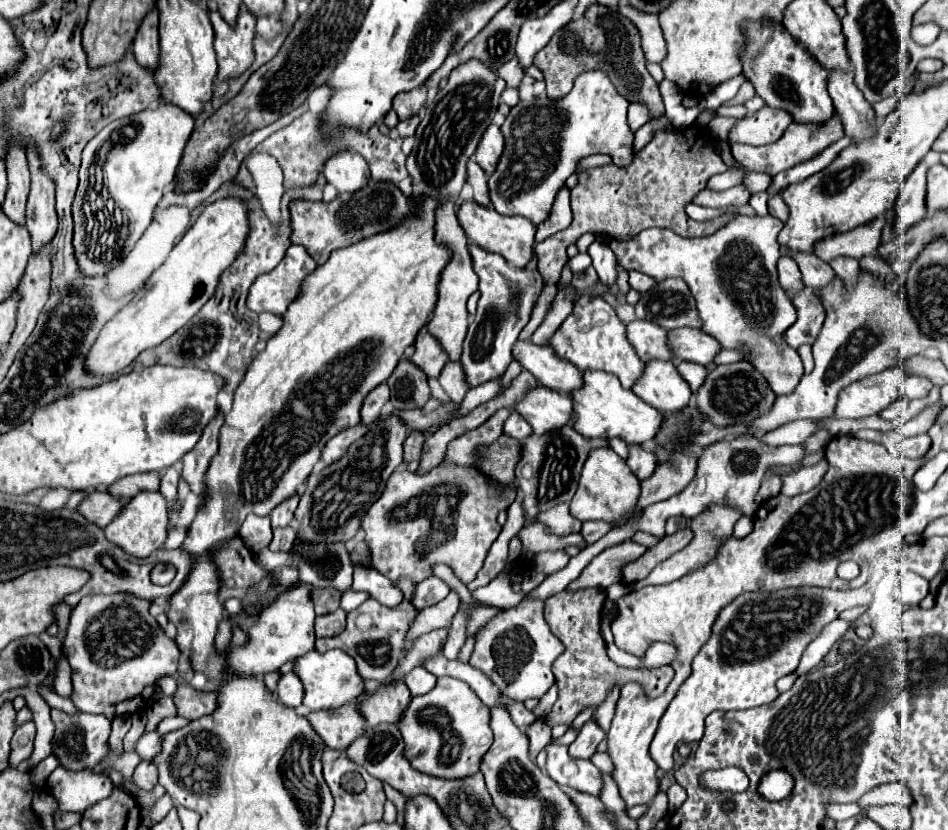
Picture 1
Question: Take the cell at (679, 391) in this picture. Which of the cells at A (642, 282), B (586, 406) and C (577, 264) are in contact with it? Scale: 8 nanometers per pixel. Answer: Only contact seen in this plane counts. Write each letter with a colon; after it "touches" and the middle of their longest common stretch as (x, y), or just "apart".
A: apart
B: touches (647, 403)
C: apart

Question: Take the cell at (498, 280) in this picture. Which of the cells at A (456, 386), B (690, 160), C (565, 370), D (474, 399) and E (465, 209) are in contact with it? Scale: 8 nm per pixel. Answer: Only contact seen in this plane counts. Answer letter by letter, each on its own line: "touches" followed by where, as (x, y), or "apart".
A: touches (465, 373)
B: touches (523, 326)
C: touches (512, 349)
D: touches (485, 381)
E: touches (496, 254)

